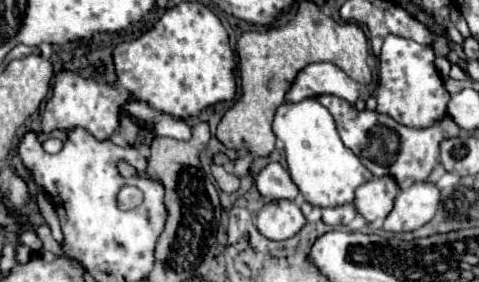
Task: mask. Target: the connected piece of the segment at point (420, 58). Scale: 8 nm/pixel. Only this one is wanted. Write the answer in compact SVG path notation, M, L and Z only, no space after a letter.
M387 36L379 56L379 88L377 88L377 112L389 114L399 124L425 128L439 122L447 114L449 92L443 88L443 80L433 64L435 54L431 46L421 46L401 36Z

